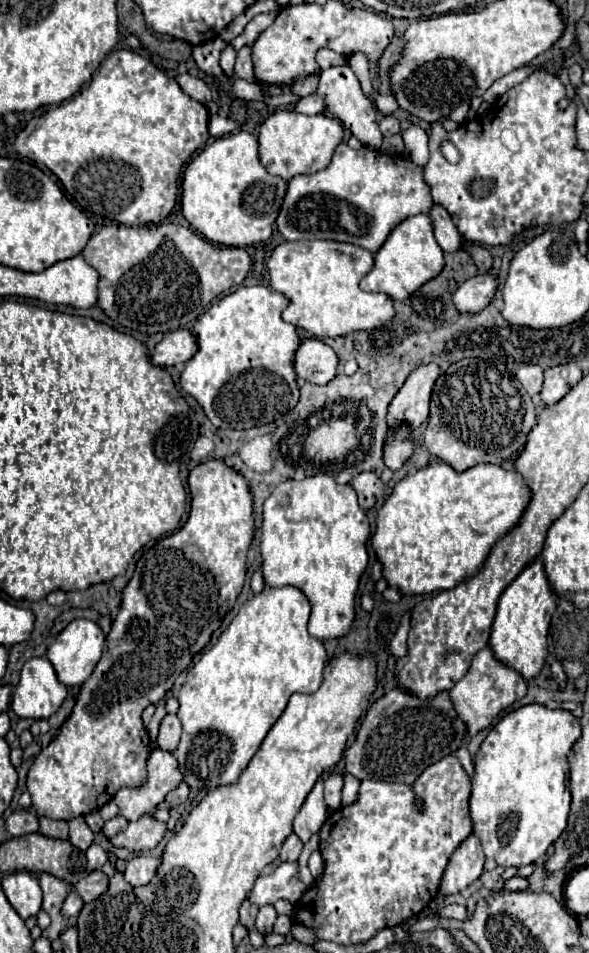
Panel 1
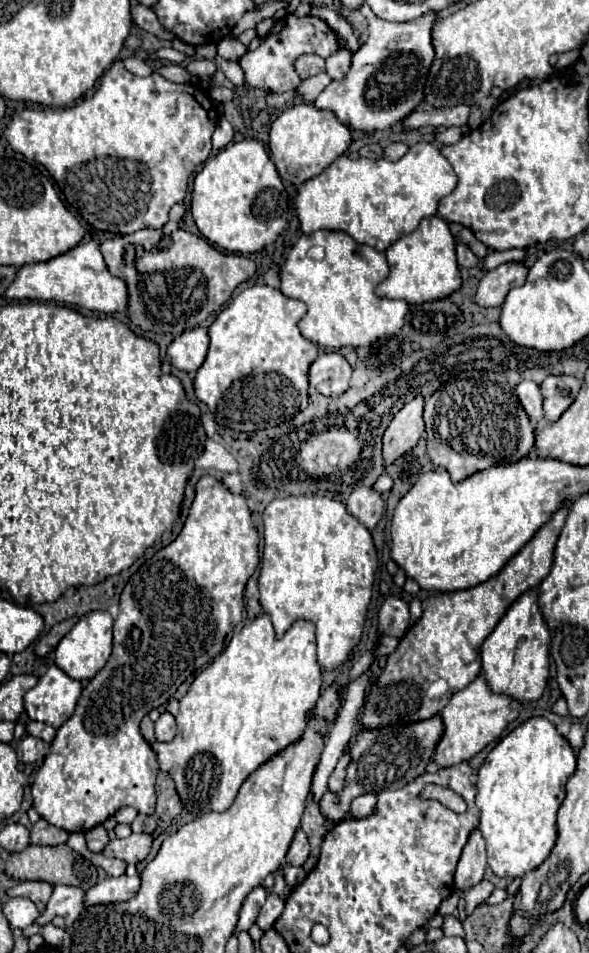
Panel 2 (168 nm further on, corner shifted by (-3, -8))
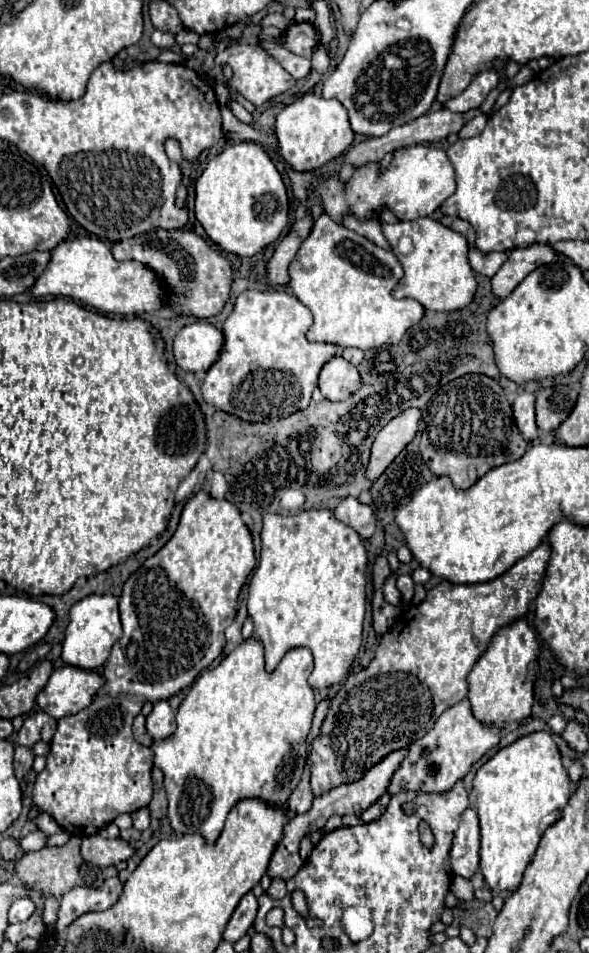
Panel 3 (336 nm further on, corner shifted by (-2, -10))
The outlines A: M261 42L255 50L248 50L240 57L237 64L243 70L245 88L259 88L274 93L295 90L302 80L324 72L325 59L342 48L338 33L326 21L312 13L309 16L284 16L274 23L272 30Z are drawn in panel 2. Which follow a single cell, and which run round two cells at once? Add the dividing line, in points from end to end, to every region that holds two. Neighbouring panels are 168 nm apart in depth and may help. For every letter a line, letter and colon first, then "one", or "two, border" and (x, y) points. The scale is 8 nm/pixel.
A: two, border (324, 59), (315, 54), (302, 55), (294, 63), (295, 71), (301, 80)

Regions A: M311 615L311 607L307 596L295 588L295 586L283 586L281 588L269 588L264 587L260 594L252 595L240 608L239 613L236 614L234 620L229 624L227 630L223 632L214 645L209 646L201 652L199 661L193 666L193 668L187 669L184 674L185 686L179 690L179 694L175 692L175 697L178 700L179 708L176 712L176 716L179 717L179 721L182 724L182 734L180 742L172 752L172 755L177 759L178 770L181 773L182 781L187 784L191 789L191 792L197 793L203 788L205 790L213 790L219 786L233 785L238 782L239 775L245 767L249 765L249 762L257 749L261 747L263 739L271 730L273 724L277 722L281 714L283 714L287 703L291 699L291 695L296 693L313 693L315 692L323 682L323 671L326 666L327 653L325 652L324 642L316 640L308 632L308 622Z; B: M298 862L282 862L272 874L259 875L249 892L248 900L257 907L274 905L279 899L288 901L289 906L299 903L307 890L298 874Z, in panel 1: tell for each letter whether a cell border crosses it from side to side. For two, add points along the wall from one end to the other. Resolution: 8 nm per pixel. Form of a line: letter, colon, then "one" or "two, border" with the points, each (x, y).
A: one
B: one

